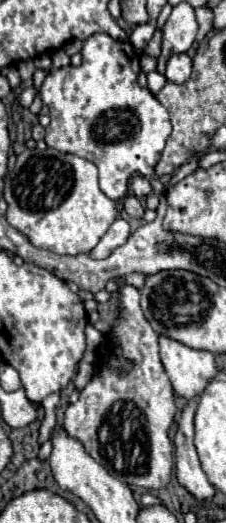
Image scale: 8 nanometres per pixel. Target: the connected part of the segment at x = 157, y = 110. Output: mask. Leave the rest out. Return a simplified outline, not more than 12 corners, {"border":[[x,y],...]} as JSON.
{"border":[[93,34],[53,70],[45,142],[123,200],[153,176],[169,112],[131,42]]}

